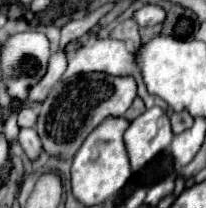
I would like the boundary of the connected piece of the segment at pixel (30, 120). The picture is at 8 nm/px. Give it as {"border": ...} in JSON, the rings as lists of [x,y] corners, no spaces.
{"border":[[[23,108],[23,110],[19,112],[19,118],[17,118],[19,128],[33,128],[35,122],[37,122],[37,114],[35,114],[33,108]]]}

